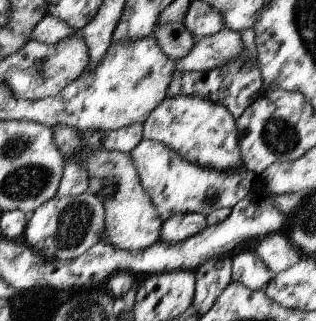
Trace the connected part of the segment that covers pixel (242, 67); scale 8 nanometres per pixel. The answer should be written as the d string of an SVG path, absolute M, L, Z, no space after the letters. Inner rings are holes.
M245 48L237 59L206 72L197 71L193 74L174 72L172 82L166 91L167 97L195 95L203 99L224 105L227 111L235 118L240 118L243 112L250 107L254 97L263 92L265 82L262 78L261 62L251 59Z

